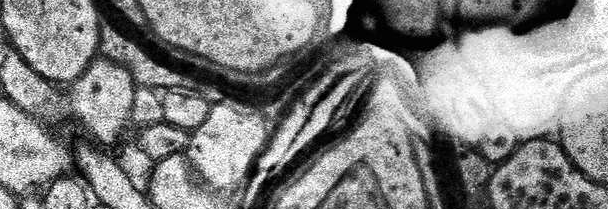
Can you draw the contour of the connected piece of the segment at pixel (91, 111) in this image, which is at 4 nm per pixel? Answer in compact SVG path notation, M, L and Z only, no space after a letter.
M95 60L69 87L70 110L75 120L95 138L91 138L95 143L110 148L121 136L122 129L131 125L135 89L132 76L124 68L105 60Z

